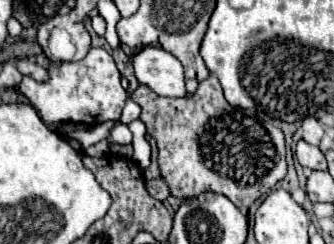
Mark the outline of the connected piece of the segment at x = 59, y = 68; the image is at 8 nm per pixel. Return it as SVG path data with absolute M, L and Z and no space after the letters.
M90 48L90 52L78 62L52 64L48 68L46 82L36 82L34 78L26 76L20 82L20 90L36 108L40 118L48 124L76 122L98 126L108 120L118 120L128 100L128 92L120 86L120 72L114 64L114 58L104 48Z

